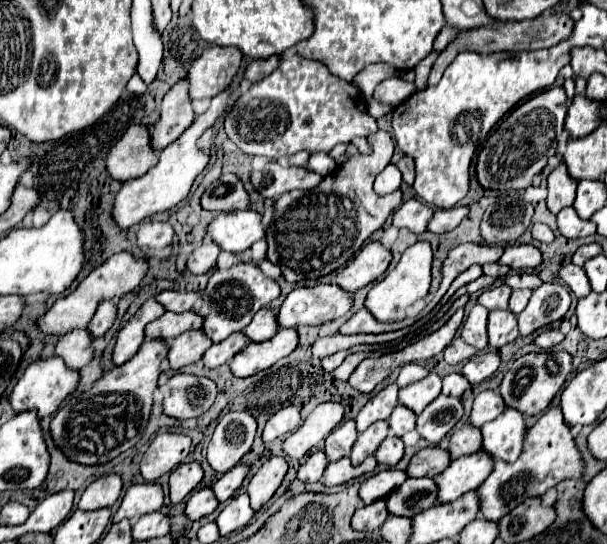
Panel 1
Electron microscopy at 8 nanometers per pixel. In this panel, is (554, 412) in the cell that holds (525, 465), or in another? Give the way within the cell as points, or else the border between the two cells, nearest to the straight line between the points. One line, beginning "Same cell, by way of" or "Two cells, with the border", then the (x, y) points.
Same cell, by way of (543, 439)

